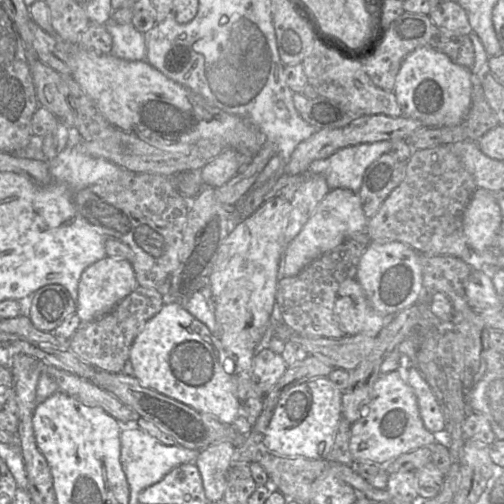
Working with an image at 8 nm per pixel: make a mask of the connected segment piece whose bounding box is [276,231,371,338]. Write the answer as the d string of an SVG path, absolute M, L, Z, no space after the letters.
M366 231L347 237L339 246L312 260L297 275L283 276L278 280L276 302L283 322L301 335L309 337L343 338L346 332L335 316L335 302L340 284L348 278L356 278L358 263L368 244L371 242Z

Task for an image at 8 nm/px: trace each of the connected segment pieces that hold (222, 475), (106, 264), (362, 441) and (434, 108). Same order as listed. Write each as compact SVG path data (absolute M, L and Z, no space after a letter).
M229 441L212 444L201 450L195 459L209 502L220 500L226 489L227 472L235 447Z
M106 256L83 271L78 285L76 314L82 324L93 321L112 311L137 286L135 272L128 260Z
M398 369L379 375L360 414L361 417L350 427L349 448L354 462L387 465L406 452L431 447L436 442L434 434L423 424L414 391L402 380Z
M420 46L403 59L394 84L394 94L402 116L419 120L428 127L450 127L462 124L472 104L469 68L454 63L445 53Z

